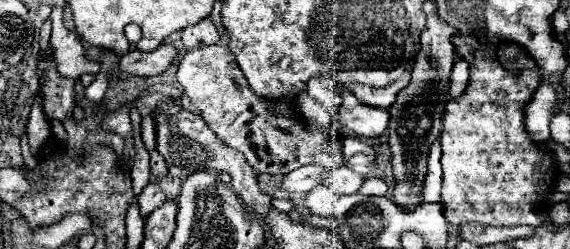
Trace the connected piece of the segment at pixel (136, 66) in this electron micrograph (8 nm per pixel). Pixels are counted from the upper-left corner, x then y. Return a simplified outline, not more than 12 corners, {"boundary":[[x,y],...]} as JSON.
{"boundary":[[171,44],[153,52],[131,50],[119,68],[131,76],[157,76],[177,56]]}

